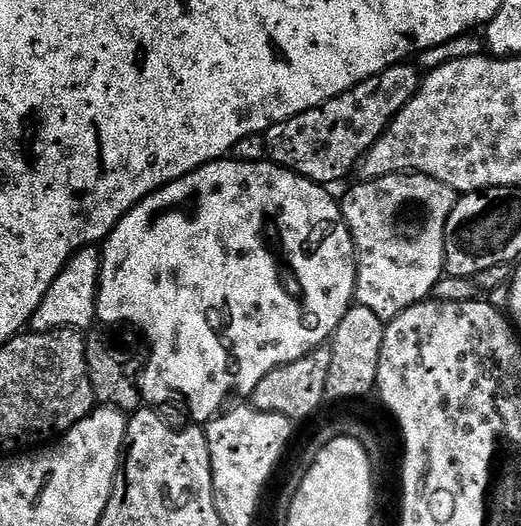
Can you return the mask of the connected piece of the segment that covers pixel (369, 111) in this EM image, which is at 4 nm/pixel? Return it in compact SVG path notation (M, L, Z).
M398 63L311 111L272 125L263 134L268 160L318 183L337 181L352 169L354 172L365 152L385 133L393 116L417 94L419 73L414 69L409 63Z

